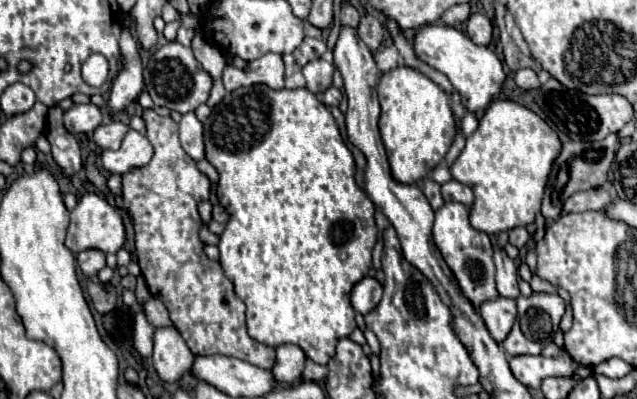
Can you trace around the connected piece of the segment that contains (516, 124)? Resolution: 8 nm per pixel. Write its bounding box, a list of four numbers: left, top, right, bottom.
[450,100,562,236]

